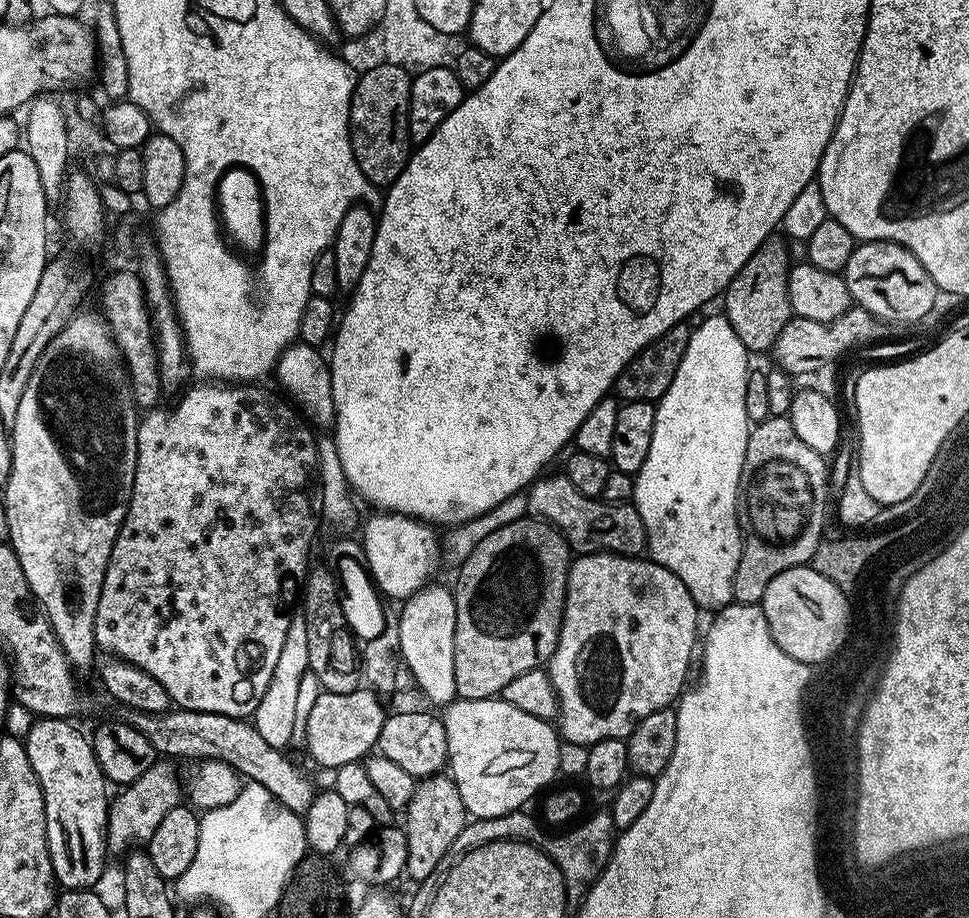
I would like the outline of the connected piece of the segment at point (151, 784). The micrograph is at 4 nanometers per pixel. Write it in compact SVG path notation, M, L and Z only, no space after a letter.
M160 762L153 764L152 767L146 770L146 774L142 774L142 778L138 778L136 781L134 781L133 784L121 787L119 791L117 791L117 792L120 792L117 794L117 796L115 793L114 799L111 801L111 804L108 810L108 831L106 833L106 848L109 853L124 852L124 851L125 851L124 853L127 853L129 850L132 850L132 849L127 850L127 848L132 848L135 846L135 844L140 844L140 846L147 845L148 841L152 839L153 834L155 834L156 831L158 830L158 822L162 822L162 818L166 818L166 814L170 810L174 810L175 808L177 808L178 805L181 803L182 790L181 790L180 784L179 782L177 784L177 782L172 778L171 774L168 773L166 769L163 768L162 764L163 763L160 763Z

